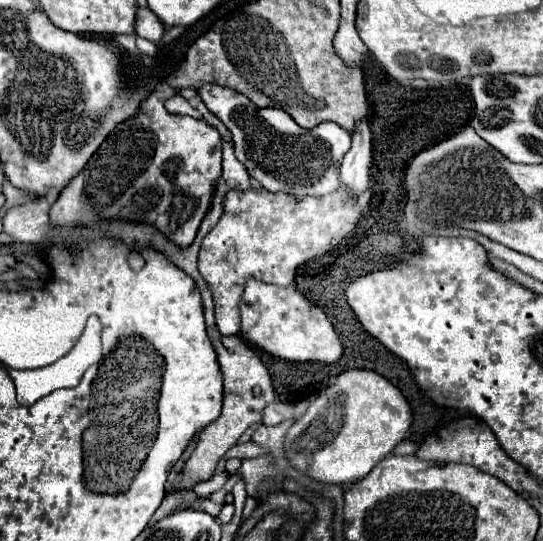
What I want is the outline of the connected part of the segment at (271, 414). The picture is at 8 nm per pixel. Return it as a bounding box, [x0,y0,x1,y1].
[262,402,294,426]

